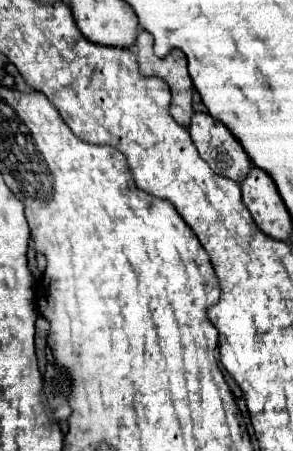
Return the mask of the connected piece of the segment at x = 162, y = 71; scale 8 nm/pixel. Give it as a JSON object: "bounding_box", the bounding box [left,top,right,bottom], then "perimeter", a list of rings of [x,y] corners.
{"bounding_box":[137,30,193,128],"perimeter":[[[145,30],[137,36],[137,62],[143,76],[157,76],[171,88],[171,116],[183,128],[189,128],[193,116],[193,80],[187,72],[187,58],[181,50],[173,50],[167,58],[157,58],[153,52],[153,36]]]}

